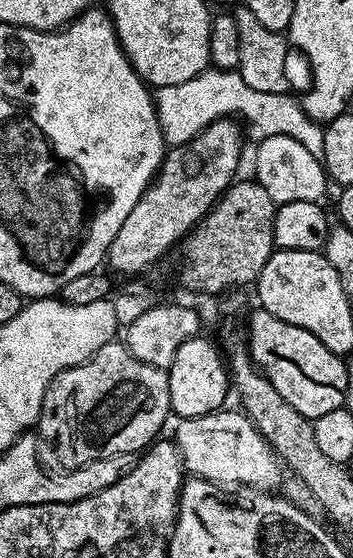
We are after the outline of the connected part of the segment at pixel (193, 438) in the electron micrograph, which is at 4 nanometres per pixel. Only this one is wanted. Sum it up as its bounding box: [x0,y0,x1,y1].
[173,408,281,491]

